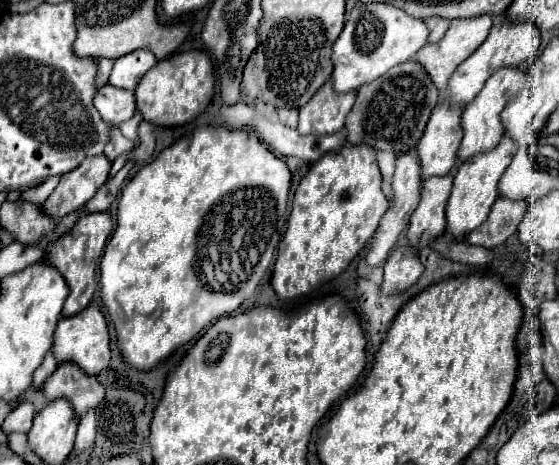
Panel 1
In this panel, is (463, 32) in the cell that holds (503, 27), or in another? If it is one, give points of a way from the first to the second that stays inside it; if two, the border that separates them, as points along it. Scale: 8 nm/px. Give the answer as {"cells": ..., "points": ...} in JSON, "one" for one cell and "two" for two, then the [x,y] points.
{"cells":"two","points":[[444,95],[448,89],[448,82],[451,80],[456,68],[459,68],[460,64],[463,64],[464,60],[467,60],[488,37],[494,18]]}

